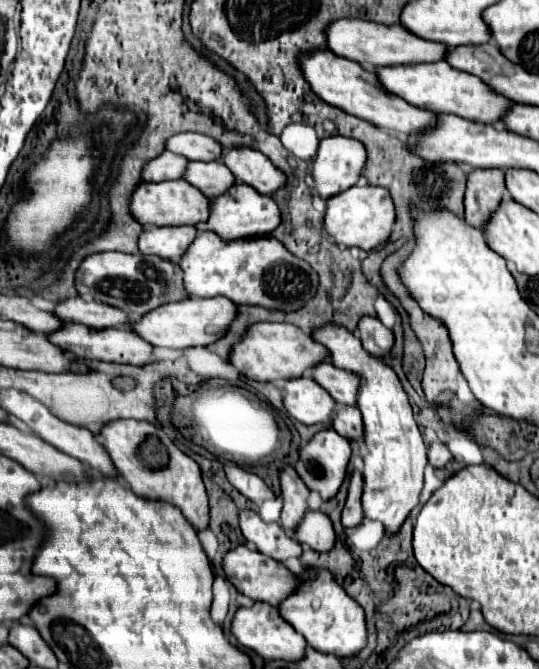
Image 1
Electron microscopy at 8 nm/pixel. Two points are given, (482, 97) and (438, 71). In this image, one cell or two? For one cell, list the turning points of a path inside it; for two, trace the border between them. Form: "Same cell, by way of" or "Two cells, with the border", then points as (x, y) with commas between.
Same cell, by way of (462, 83)

